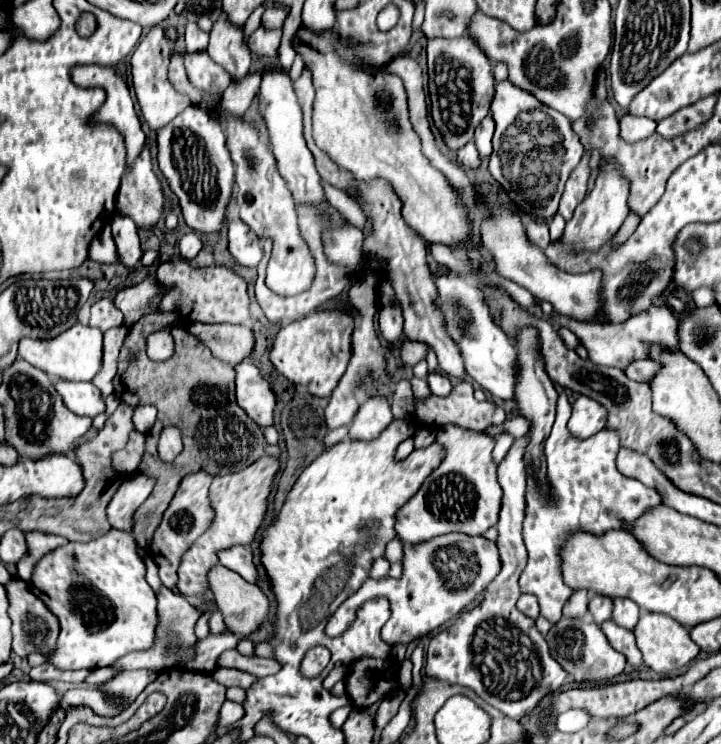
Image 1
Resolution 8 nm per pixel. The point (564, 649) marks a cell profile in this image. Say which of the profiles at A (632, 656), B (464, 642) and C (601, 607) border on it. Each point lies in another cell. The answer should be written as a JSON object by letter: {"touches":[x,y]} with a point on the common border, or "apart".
{"A":{"touches":[612,647]},"B":{"touches":[553,657]},"C":{"touches":[593,620]}}

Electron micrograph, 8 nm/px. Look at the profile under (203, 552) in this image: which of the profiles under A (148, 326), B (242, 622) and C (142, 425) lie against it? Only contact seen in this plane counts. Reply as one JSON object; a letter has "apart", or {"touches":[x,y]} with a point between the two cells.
{"A":{"touches":[240,469]},"B":{"touches":[207,574]},"C":"apart"}

